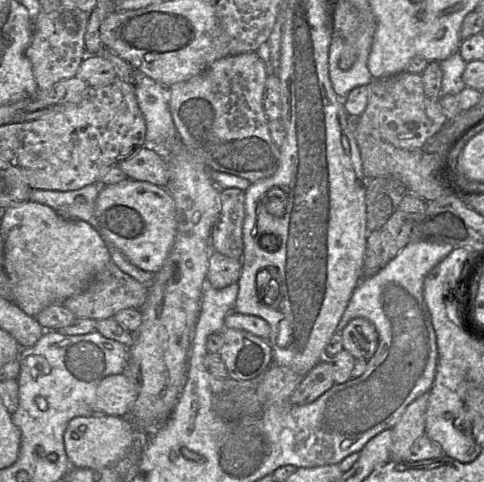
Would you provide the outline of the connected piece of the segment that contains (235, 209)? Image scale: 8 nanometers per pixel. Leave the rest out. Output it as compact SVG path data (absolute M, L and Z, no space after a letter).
M238 188L220 189L221 209L211 235L212 251L242 260L245 192Z

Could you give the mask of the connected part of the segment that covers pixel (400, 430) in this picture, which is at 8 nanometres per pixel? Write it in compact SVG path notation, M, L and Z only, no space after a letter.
M429 391L411 402L399 421L391 428L392 443L389 460L402 460L412 444L425 434L428 401Z

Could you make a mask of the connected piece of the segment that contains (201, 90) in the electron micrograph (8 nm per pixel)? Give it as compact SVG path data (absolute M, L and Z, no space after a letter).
M256 52L230 55L200 74L168 88L170 111L179 138L210 170L255 183L275 174L280 148L274 143L263 106L266 65Z

